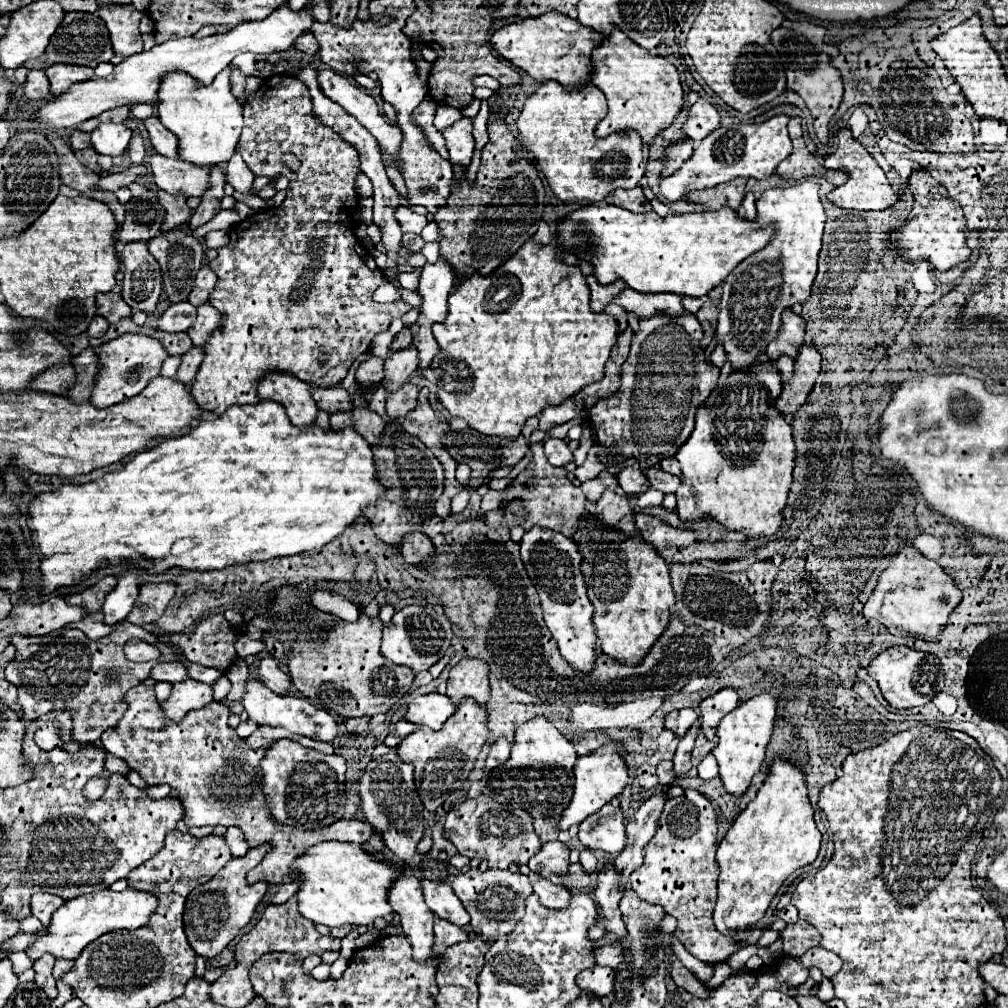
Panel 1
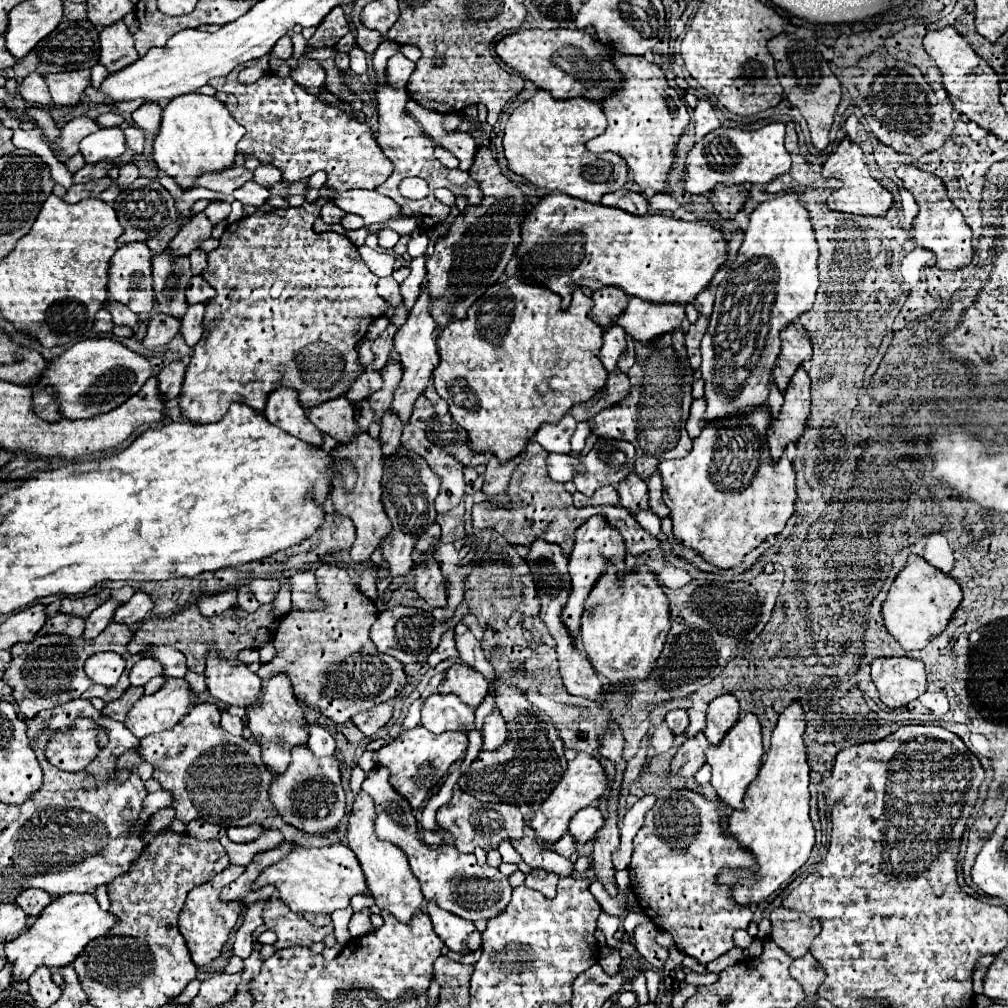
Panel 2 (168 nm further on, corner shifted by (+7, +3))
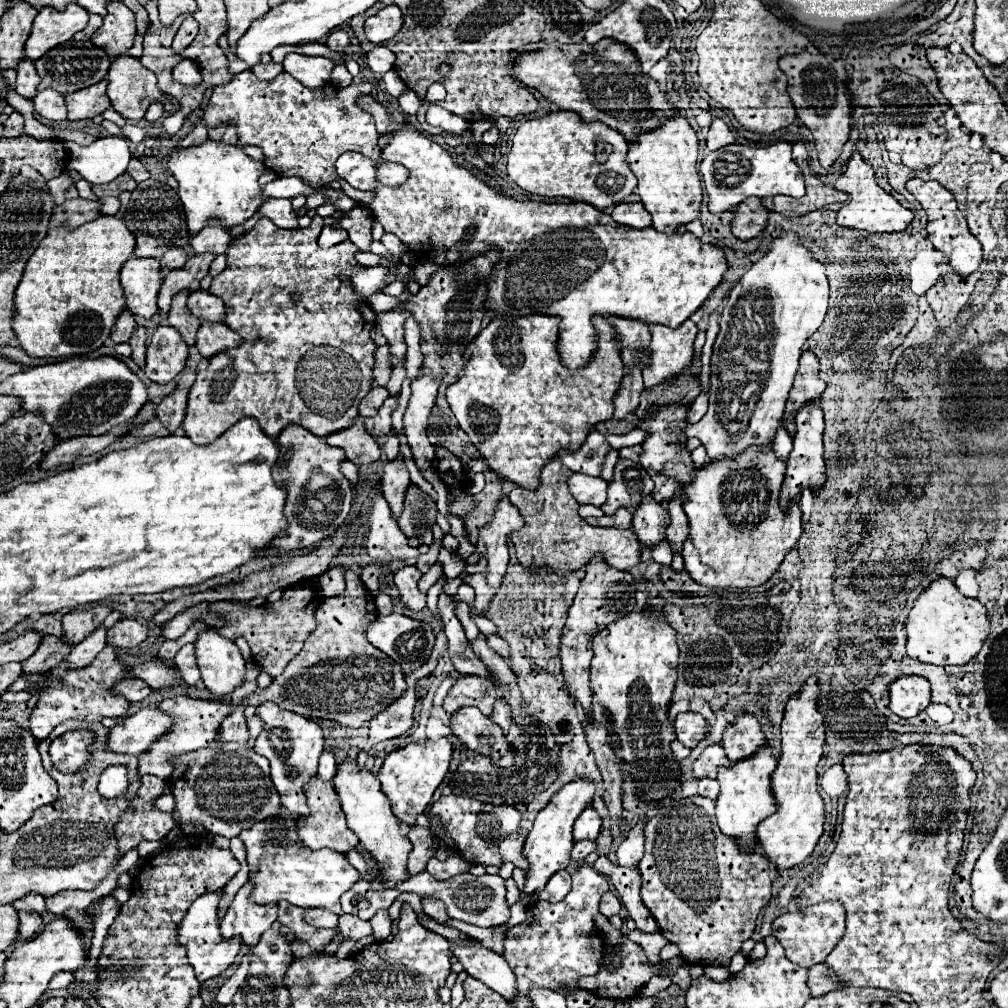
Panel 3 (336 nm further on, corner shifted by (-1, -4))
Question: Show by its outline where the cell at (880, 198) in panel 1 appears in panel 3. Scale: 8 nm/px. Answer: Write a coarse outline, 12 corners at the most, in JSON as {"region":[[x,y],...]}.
{"region":[[852,154],[836,188],[850,196],[838,226],[902,232],[912,210],[876,184],[872,166]]}

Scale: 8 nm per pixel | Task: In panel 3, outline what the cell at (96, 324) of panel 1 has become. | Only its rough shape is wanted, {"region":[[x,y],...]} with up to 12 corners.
{"region":[[128,310],[118,316],[110,338],[128,342],[138,324]]}

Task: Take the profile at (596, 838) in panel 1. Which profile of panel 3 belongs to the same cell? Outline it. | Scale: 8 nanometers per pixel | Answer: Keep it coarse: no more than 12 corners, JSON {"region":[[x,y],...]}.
{"region":[[592,806],[574,822],[574,840],[596,840],[602,820]]}

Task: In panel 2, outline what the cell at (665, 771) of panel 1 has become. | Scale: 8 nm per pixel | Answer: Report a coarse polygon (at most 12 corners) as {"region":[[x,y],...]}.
{"region":[[703,732],[670,761],[670,775],[692,777],[706,763]]}

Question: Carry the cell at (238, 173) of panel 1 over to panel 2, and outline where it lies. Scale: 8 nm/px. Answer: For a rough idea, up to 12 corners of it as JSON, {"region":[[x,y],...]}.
{"region":[[256,181],[236,189],[234,199],[242,205],[260,207],[270,191]]}

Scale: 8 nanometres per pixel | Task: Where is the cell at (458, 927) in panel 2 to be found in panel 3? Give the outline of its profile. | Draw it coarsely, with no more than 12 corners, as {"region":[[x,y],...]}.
{"region":[[450,944],[472,978],[506,1000],[516,998],[516,976],[504,956]]}

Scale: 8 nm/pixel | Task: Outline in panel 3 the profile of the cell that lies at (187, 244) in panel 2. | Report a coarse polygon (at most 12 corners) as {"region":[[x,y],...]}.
{"region":[[212,254],[188,258],[182,270],[172,270],[158,292],[162,320],[176,292],[200,290]]}

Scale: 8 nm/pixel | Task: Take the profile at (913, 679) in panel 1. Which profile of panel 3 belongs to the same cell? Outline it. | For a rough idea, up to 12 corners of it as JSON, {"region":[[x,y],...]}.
{"region":[[898,678],[890,686],[890,710],[914,718],[930,704],[930,682]]}

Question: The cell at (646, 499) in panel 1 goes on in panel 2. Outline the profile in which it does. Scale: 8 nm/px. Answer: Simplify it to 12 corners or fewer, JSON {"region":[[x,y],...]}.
{"region":[[652,509],[636,515],[638,521],[654,537],[660,535],[660,517]]}

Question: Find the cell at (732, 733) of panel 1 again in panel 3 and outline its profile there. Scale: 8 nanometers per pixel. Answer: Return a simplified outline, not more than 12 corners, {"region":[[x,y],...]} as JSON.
{"region":[[772,748],[720,768],[716,818],[740,848],[776,812]]}

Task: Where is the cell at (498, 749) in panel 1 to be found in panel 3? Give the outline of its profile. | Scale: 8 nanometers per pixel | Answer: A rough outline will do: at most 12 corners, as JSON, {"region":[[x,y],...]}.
{"region":[[504,698],[496,700],[492,718],[504,732],[512,724],[510,706]]}

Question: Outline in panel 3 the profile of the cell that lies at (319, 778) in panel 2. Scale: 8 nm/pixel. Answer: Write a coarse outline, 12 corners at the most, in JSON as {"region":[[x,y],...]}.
{"region":[[332,782],[306,786],[312,814],[298,818],[310,850],[342,854],[360,840],[346,826]]}

